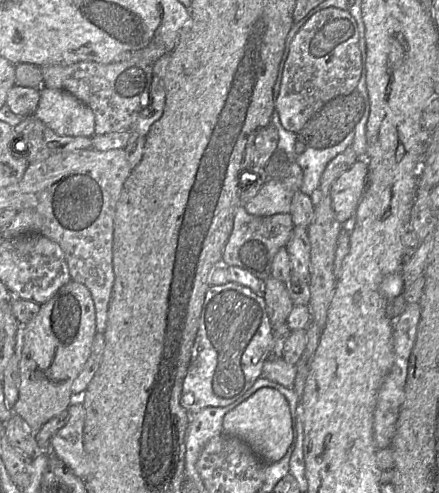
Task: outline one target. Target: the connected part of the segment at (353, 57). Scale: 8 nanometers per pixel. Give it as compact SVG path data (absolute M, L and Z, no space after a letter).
M328 7L315 13L297 32L284 65L275 109L282 126L299 132L332 99L356 90L362 73L359 31L348 11Z

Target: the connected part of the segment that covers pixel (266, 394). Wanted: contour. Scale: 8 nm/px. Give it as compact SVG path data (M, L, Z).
M262 387L227 412L222 421L223 433L240 438L265 463L281 459L293 439L289 403L276 389Z

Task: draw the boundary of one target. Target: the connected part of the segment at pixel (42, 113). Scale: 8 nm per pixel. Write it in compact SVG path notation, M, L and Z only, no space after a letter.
M42 87L34 115L60 135L84 137L95 135L93 111L64 90Z

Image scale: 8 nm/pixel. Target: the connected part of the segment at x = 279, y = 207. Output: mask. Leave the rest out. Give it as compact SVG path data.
M293 163L290 175L283 180L268 179L258 194L244 204L245 210L255 216L271 216L278 213L290 213L292 198L300 190L303 171Z

